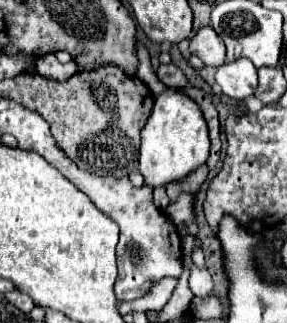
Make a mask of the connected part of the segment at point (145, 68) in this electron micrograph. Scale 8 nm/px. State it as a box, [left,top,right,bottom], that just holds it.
[136,42,167,95]

